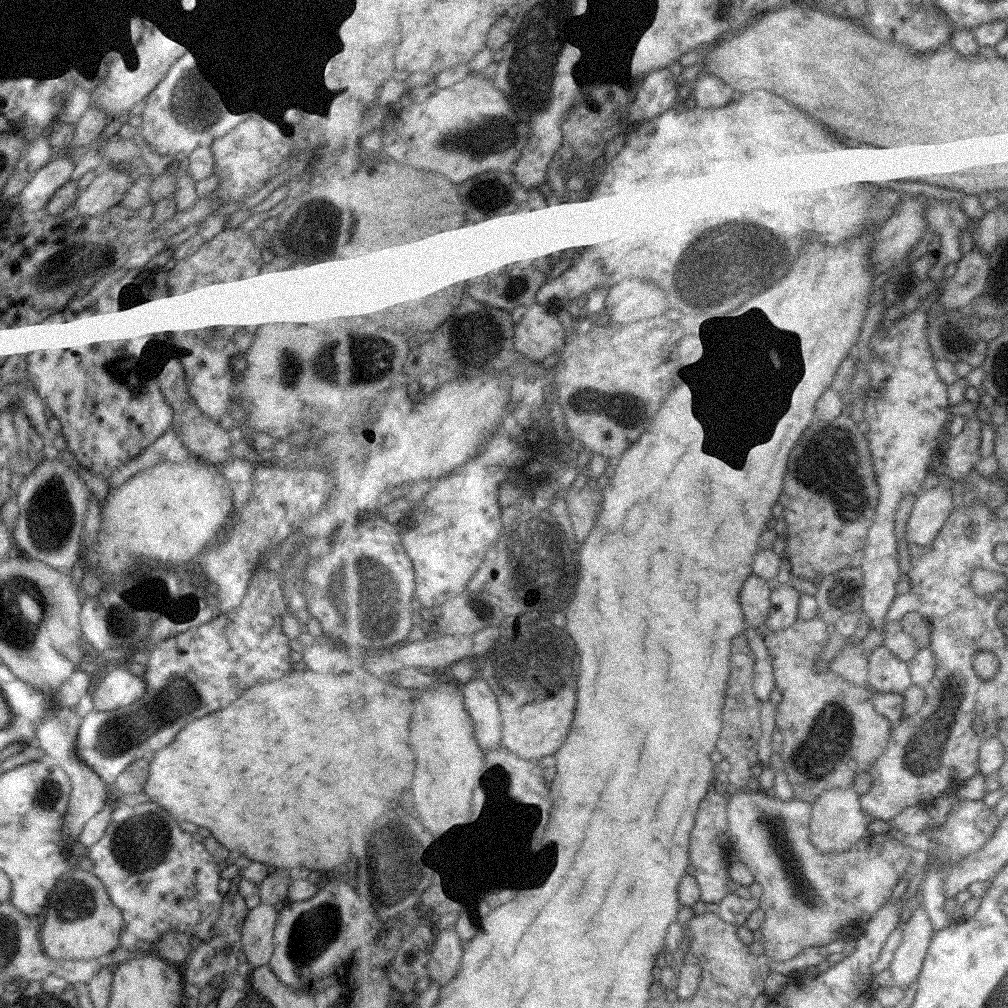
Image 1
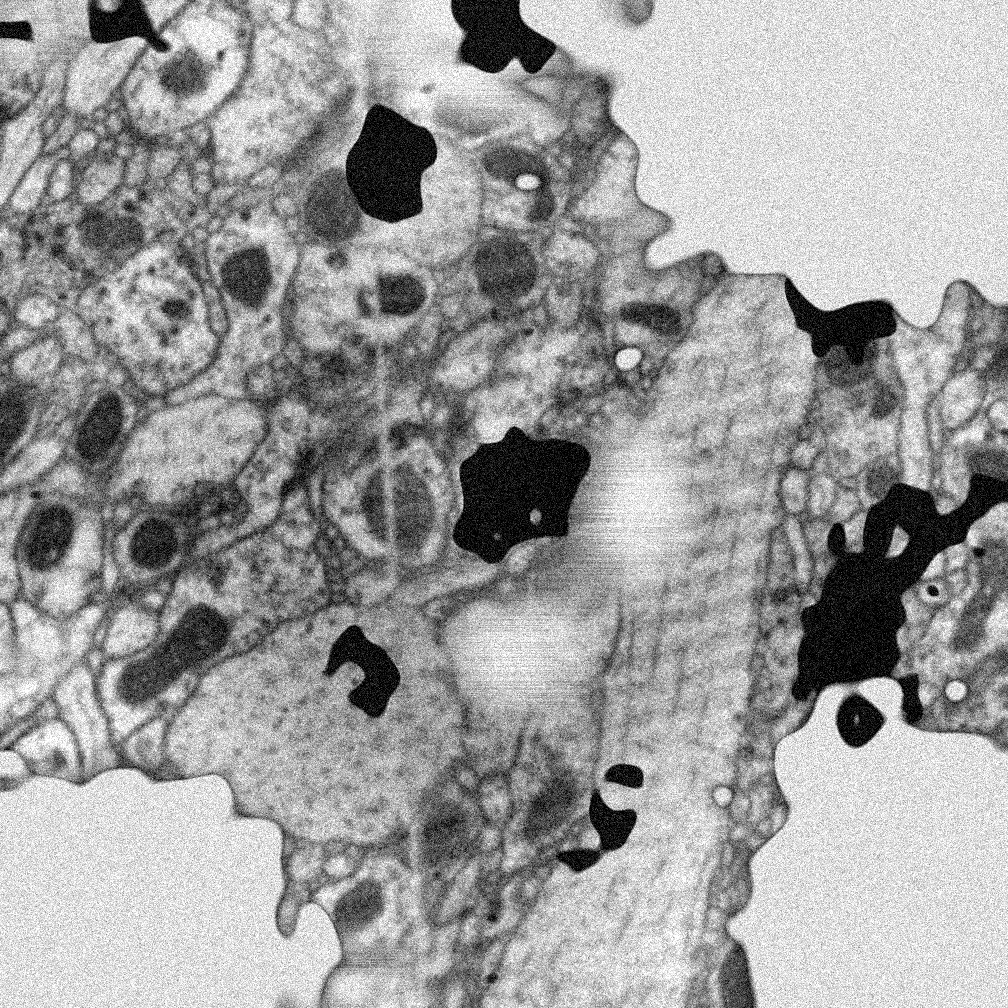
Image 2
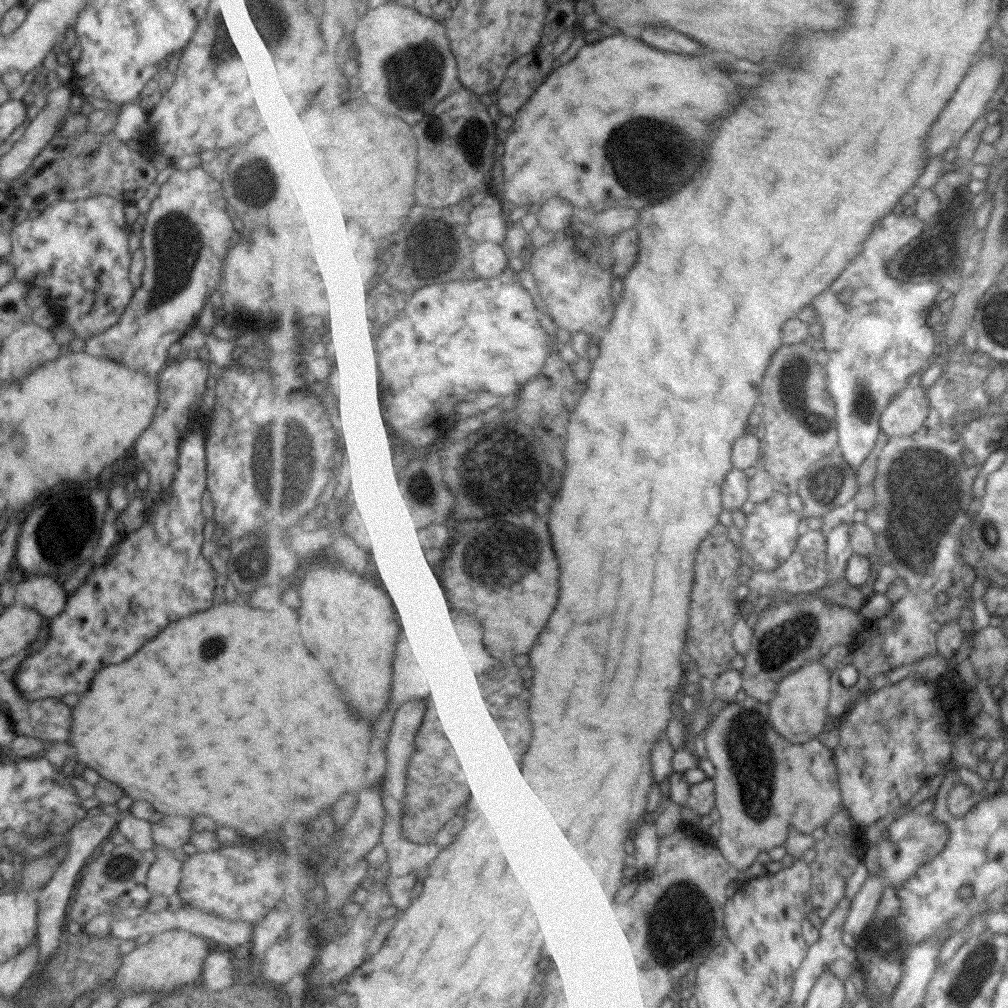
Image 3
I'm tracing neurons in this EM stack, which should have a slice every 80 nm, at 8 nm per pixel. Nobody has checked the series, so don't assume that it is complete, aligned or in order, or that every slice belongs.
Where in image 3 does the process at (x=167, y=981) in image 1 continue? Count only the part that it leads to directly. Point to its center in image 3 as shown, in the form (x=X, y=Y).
(x=3, y=926)

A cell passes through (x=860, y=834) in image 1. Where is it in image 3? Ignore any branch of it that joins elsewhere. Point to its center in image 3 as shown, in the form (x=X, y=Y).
(x=800, y=709)

